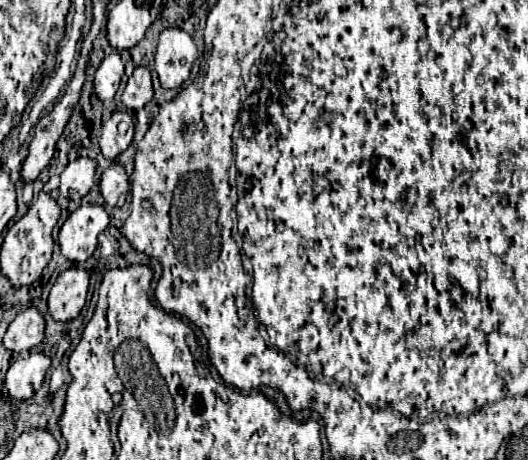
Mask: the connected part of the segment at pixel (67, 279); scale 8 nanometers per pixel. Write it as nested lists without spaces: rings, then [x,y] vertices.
[[[68,268],[56,278],[48,294],[48,310],[54,320],[68,322],[80,314],[88,292],[88,280],[90,276],[82,268]]]

